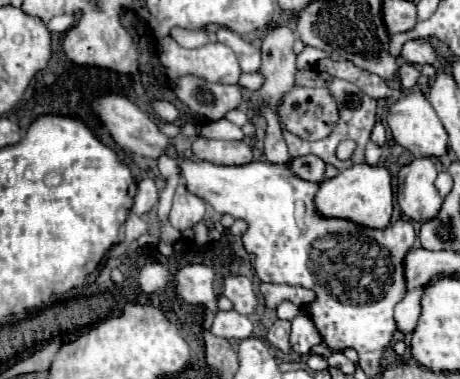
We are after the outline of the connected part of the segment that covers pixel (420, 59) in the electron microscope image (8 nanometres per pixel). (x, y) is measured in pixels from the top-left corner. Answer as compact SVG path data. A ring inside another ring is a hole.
M411 40L411 42L405 42L401 48L401 58L417 66L433 64L435 56L437 56L437 50L431 40Z

